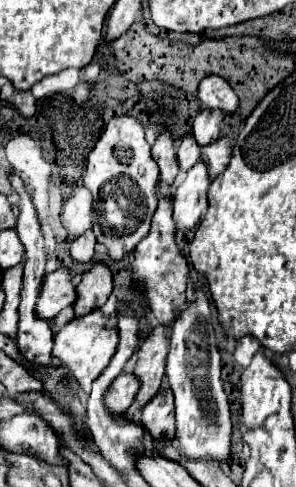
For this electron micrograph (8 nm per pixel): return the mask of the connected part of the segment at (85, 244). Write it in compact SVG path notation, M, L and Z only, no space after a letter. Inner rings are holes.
M87 230L87 232L81 234L77 240L71 242L71 256L73 256L77 262L91 262L95 242L97 242L97 240L95 240L93 230Z

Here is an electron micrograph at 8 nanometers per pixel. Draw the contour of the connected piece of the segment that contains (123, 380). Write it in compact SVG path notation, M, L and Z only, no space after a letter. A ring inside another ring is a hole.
M123 372L113 380L113 384L105 396L105 404L109 406L111 412L123 414L133 404L133 396L137 394L137 388L139 388L137 376L133 376L133 372L129 372L129 374Z

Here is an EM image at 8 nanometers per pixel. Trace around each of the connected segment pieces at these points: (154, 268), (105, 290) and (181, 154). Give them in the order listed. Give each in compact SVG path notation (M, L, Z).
M157 184L157 198L159 198L159 206L157 206L157 212L153 214L151 230L145 236L145 240L137 244L135 262L131 264L133 280L141 280L147 292L147 304L149 304L147 318L151 328L159 324L169 326L175 320L177 310L185 306L185 288L187 288L187 272L189 272L189 264L175 238L177 228L173 220L173 200L171 196L163 194L161 184Z
M95 262L91 270L83 274L81 284L77 286L75 316L83 316L95 308L101 308L113 290L113 272L107 264Z
M191 132L183 136L181 140L181 146L177 148L177 158L179 158L179 166L181 166L181 172L187 172L199 158L201 158L201 146L193 140Z

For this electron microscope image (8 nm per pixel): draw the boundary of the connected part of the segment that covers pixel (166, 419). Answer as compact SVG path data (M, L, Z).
M171 388L157 392L149 406L143 408L141 424L151 432L157 442L175 438L175 404Z

